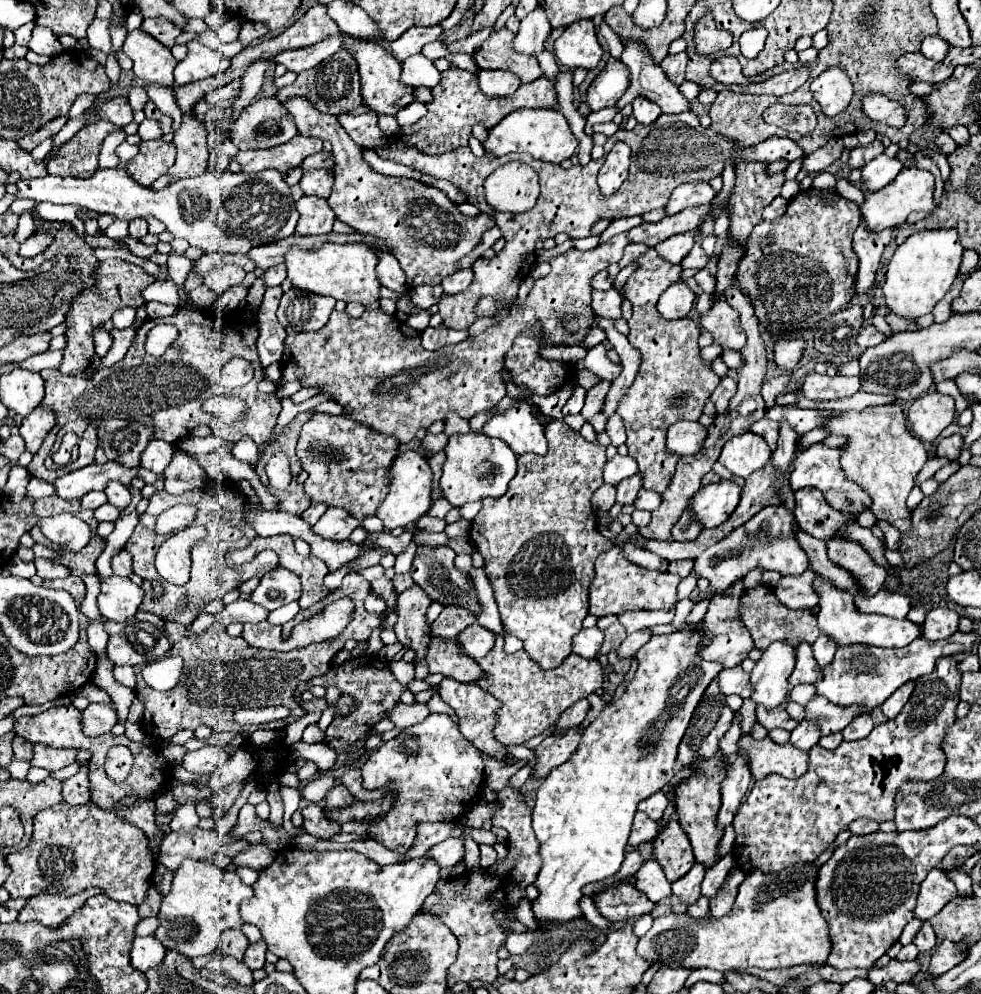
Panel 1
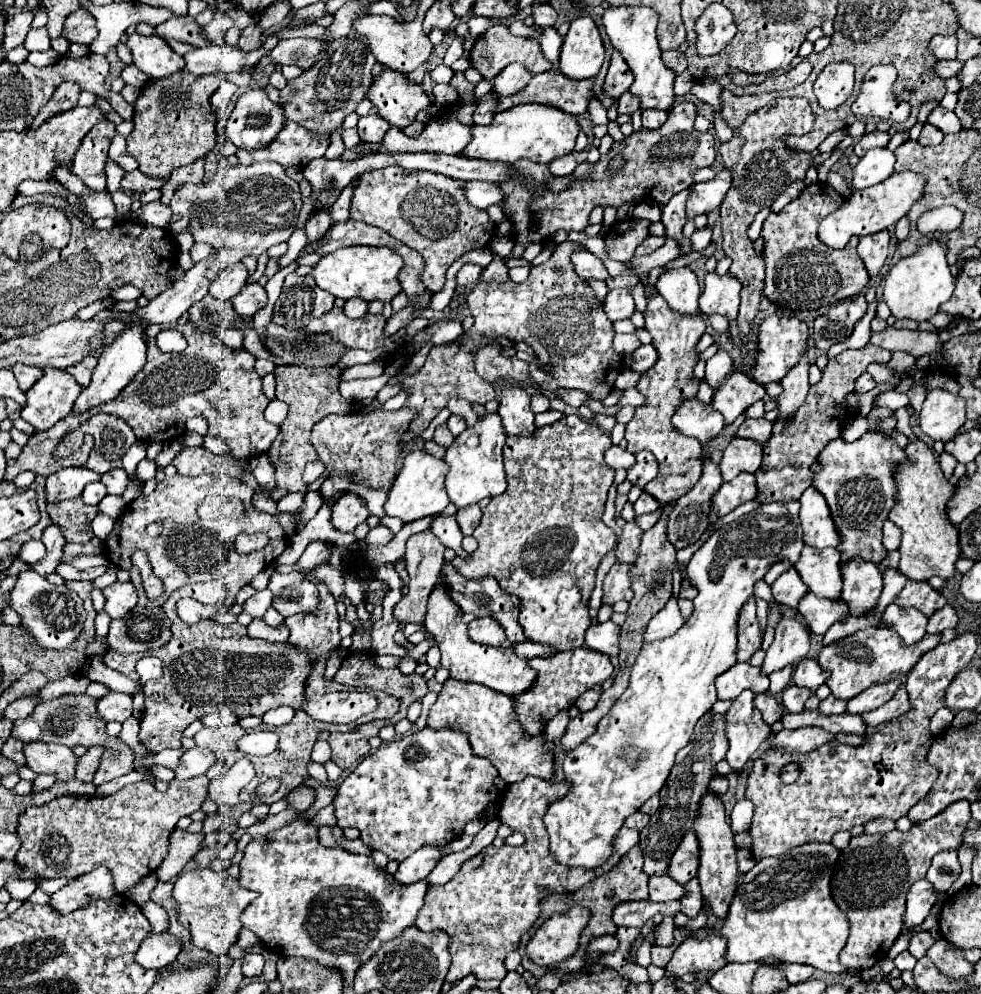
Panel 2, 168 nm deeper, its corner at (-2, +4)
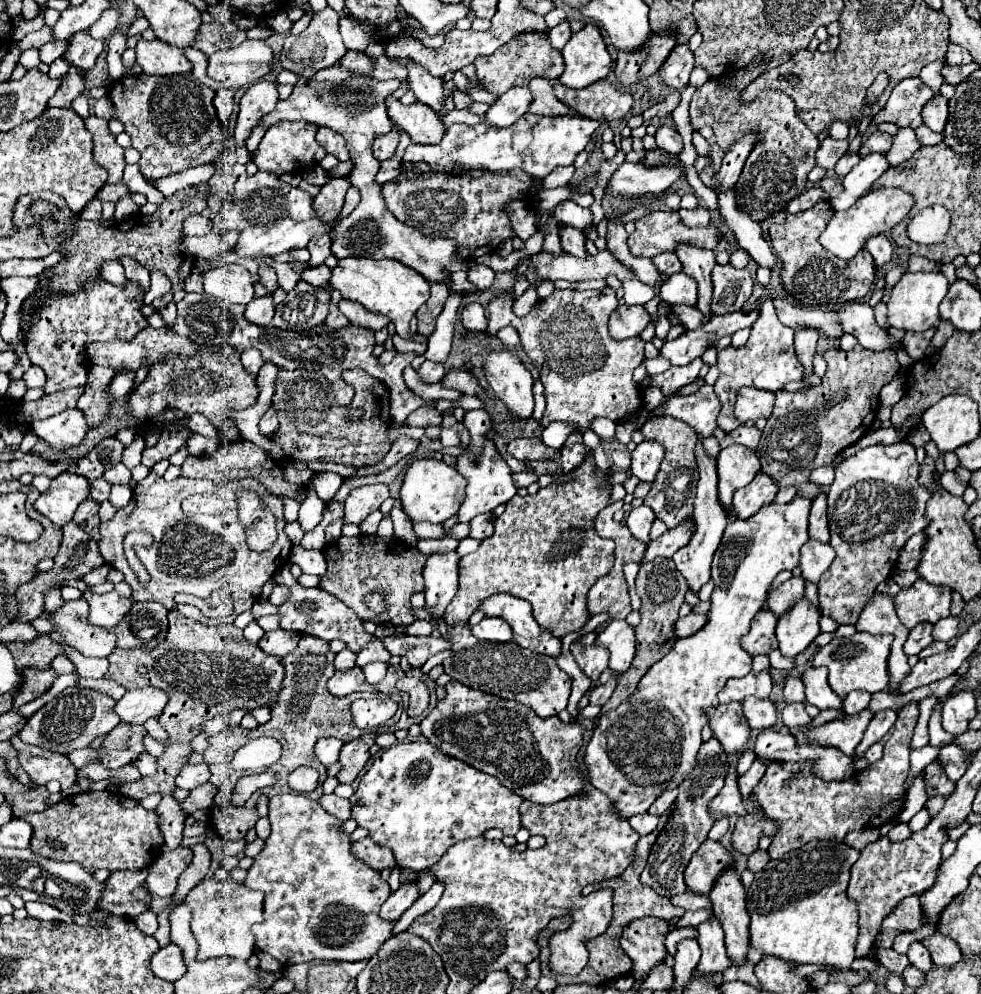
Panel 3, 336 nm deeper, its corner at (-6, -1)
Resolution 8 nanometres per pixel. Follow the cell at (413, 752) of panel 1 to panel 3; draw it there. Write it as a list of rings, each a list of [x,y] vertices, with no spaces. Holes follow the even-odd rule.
[[[403,741],[381,753],[369,767],[369,771],[359,781],[357,791],[351,801],[351,819],[357,821],[359,827],[369,831],[369,839],[381,847],[393,851],[395,861],[401,869],[409,869],[413,873],[421,873],[435,865],[443,853],[455,845],[457,841],[479,837],[483,831],[497,827],[505,835],[515,835],[521,829],[521,813],[519,807],[523,799],[509,787],[501,785],[499,779],[477,771],[475,767],[445,755],[427,741]]]

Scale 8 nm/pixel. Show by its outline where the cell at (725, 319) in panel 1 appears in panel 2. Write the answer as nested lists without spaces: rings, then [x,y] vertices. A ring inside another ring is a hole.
[[[707,272],[703,284],[705,286],[699,298],[701,314],[721,314],[727,320],[735,320],[739,314],[741,282],[737,278],[731,278],[729,274],[719,276],[715,272]]]

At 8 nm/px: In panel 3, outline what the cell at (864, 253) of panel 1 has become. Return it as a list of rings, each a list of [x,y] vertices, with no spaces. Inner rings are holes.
[[[877,235],[871,241],[867,241],[865,249],[873,255],[873,261],[875,261],[877,269],[885,267],[891,261],[891,257],[893,257],[893,245],[891,245],[891,241],[885,235]]]

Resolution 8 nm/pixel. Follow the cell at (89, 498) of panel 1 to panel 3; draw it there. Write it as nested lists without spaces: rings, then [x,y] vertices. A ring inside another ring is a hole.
[[[103,477],[91,481],[91,499],[97,503],[103,503],[109,499],[109,491],[111,491],[111,483],[107,483]]]

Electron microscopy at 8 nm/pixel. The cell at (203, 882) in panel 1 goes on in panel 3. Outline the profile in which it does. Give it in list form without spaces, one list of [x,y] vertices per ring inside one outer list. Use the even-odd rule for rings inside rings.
[[[203,879],[197,883],[185,903],[191,907],[191,933],[195,935],[199,949],[197,959],[205,961],[211,957],[235,957],[235,959],[249,959],[255,951],[255,939],[251,935],[251,925],[263,921],[263,893],[251,891],[233,879],[217,881],[217,879]]]

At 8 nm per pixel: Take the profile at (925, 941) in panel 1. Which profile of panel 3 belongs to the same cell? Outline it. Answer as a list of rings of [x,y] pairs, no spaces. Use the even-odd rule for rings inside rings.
[[[913,943],[909,947],[909,951],[907,951],[907,957],[909,957],[909,961],[911,961],[913,967],[917,967],[917,969],[921,969],[925,973],[933,967],[933,961],[929,957],[929,951],[927,951],[927,947],[923,943]]]

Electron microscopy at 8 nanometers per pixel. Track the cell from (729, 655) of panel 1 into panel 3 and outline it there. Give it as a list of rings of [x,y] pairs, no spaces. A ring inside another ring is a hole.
[[[761,609],[759,615],[755,615],[755,619],[751,623],[751,631],[743,637],[741,647],[751,657],[767,655],[771,649],[777,647],[775,627],[777,627],[777,617],[769,609]]]

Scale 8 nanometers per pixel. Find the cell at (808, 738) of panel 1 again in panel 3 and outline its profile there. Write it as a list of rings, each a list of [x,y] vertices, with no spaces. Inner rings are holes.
[[[851,691],[851,693],[843,699],[843,713],[855,715],[855,713],[867,709],[869,699],[871,699],[871,695],[869,695],[867,691],[865,691],[865,693],[863,693],[863,691]]]

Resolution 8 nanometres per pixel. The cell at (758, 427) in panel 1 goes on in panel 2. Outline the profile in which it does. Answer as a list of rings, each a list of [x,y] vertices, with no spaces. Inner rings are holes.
[[[755,418],[755,420],[745,420],[739,430],[735,432],[737,438],[749,438],[749,440],[755,440],[759,444],[767,442],[771,438],[771,428],[773,428],[773,422],[765,420],[765,418]]]

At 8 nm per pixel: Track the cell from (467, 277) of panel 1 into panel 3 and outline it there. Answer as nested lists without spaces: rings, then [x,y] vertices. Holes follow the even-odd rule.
[[[473,265],[467,273],[469,283],[473,283],[477,289],[489,289],[493,279],[495,279],[495,271],[485,267],[485,265]]]

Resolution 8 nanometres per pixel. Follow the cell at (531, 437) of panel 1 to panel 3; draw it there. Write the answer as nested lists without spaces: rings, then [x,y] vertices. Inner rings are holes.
[[[491,351],[483,363],[489,387],[521,421],[533,415],[533,379],[521,359],[511,351]]]

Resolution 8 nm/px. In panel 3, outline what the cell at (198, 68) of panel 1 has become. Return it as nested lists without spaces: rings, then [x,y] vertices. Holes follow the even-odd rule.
[[[243,41],[239,47],[217,51],[211,55],[207,75],[225,87],[239,89],[263,79],[273,67],[273,51],[265,41]]]

